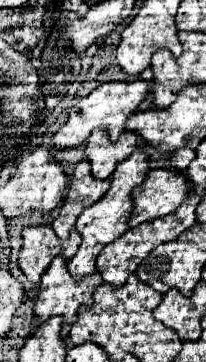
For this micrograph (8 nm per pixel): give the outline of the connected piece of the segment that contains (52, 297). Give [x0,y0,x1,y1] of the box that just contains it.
[34,255,102,337]

